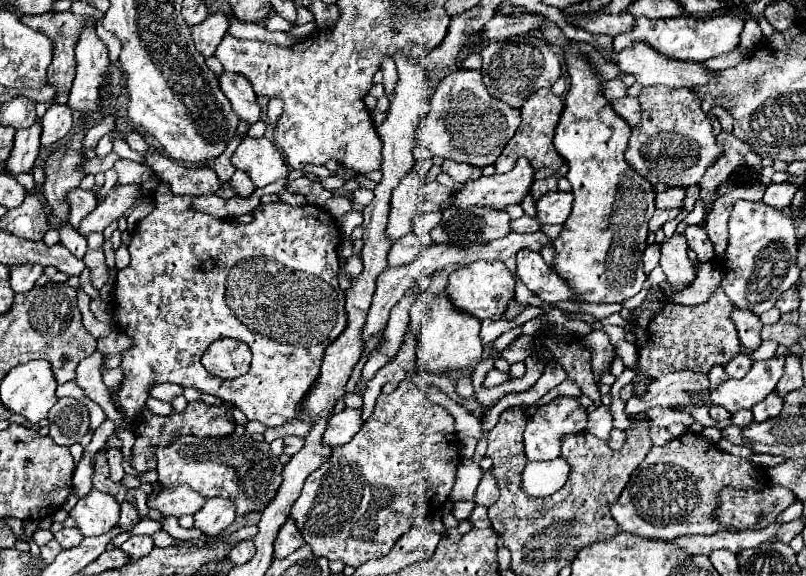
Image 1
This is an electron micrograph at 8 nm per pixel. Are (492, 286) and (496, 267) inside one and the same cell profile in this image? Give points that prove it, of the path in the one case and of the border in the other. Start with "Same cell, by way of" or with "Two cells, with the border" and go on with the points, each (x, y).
Same cell, by way of (498, 277)

